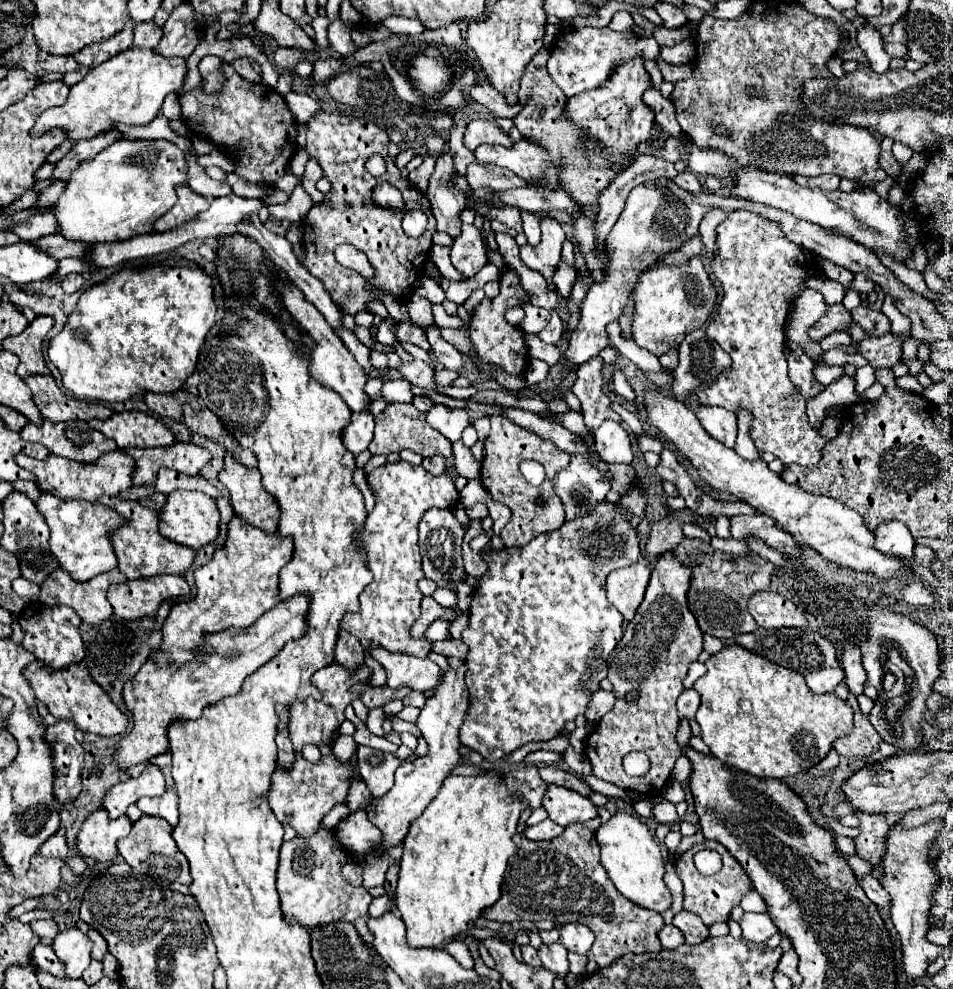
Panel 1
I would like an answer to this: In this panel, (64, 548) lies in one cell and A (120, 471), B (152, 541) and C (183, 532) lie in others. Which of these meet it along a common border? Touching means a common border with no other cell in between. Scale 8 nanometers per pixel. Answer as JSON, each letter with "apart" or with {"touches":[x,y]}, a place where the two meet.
{"A":{"touches":[68,499]},"B":{"touches":[112,532]},"C":"apart"}

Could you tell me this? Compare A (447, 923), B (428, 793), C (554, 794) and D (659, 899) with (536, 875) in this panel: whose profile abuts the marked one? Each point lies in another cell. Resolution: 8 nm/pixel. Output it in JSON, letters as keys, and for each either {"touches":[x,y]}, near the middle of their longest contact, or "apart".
{"A":{"touches":[502,876]},"B":"apart","C":{"touches":[582,822]},"D":{"touches":[613,882]}}

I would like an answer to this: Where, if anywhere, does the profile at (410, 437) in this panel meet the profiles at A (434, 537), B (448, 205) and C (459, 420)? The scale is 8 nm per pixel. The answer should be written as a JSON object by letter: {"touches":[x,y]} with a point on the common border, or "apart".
{"A":"apart","B":"apart","C":{"touches":[436,430]}}

